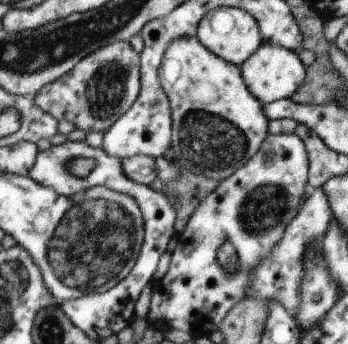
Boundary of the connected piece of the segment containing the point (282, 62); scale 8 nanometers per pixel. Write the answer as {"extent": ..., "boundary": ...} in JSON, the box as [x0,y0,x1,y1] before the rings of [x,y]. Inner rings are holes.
{"extent":[240,41,303,105],"boundary":[[[264,41],[249,55],[240,65],[244,83],[248,91],[256,97],[262,105],[290,98],[303,85],[303,65],[299,63],[297,55],[293,51],[287,51],[277,44],[268,44]]]}

